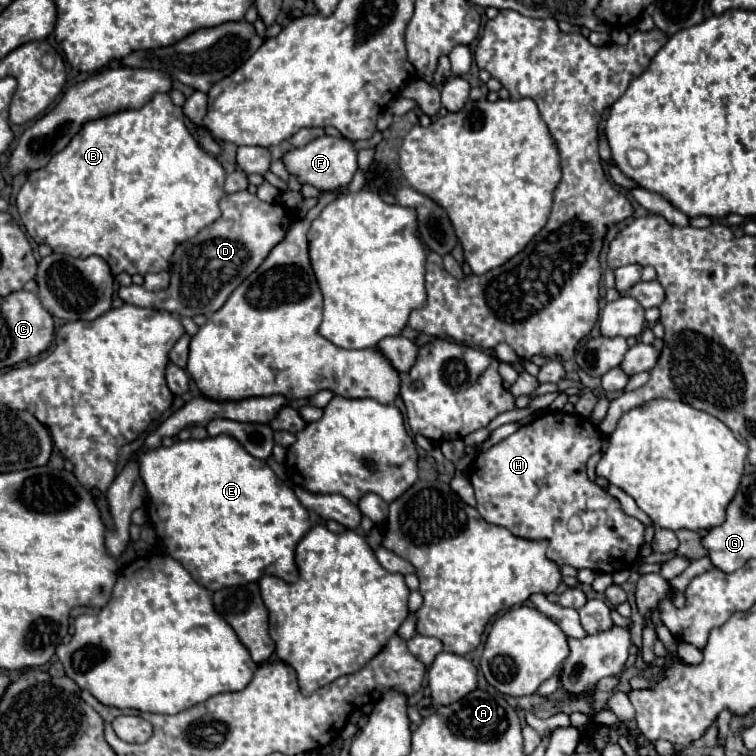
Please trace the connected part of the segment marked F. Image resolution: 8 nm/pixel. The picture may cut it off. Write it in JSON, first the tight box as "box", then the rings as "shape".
{"box":[282,136,358,192],"shape":[[[320,136],[310,144],[306,144],[304,148],[296,148],[284,154],[282,160],[288,172],[298,176],[302,184],[312,184],[324,192],[350,184],[354,172],[358,170],[358,150],[354,148],[354,142],[348,138],[336,138],[336,136]]]}

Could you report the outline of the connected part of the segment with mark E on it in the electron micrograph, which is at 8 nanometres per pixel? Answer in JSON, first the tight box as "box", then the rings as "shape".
{"box":[138,434,312,592],"shape":[[[220,434],[204,440],[176,440],[170,448],[162,446],[140,454],[138,460],[140,476],[154,510],[152,520],[156,532],[168,546],[168,554],[176,558],[200,586],[216,592],[228,586],[258,582],[262,576],[278,576],[286,582],[298,580],[294,556],[298,542],[312,528],[308,510],[300,504],[294,490],[284,482],[280,488],[272,468],[264,460],[252,458],[236,438]]]}

